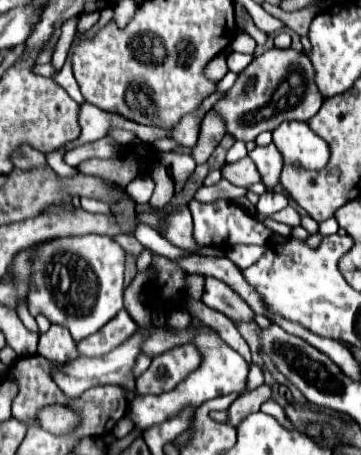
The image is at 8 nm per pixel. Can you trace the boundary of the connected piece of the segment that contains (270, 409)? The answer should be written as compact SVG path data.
M267 400L267 402L263 402L263 406L261 406L261 412L265 412L265 414L271 414L271 416L275 416L285 428L293 428L293 424L285 418L285 412L283 412L283 408L275 402L275 400Z

